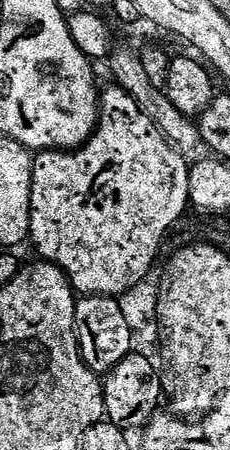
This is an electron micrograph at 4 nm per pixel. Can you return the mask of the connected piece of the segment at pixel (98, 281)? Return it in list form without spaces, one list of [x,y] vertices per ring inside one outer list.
[[[111,87],[104,97],[102,94],[98,98],[97,124],[82,147],[74,151],[39,151],[34,154],[31,166],[29,216],[25,229],[29,234],[29,241],[31,237],[32,247],[43,256],[40,258],[44,262],[55,265],[76,294],[108,298],[120,295],[125,285],[125,257],[135,257],[137,253],[149,253],[145,251],[145,247],[158,247],[161,244],[155,235],[139,233],[139,229],[127,229],[127,219],[121,221],[123,217],[119,215],[119,211],[111,213],[111,205],[107,203],[109,191],[115,189],[115,183],[121,183],[123,159],[131,159],[139,155],[158,133],[160,133],[159,128],[144,115],[139,104],[124,89]]]

